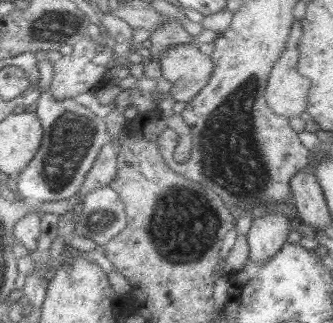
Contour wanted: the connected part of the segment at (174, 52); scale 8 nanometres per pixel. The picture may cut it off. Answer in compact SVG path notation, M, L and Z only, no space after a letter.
M194 42L186 45L174 45L159 56L159 64L163 78L172 83L170 94L177 102L189 102L208 82L214 71L214 63L211 57L204 55Z

